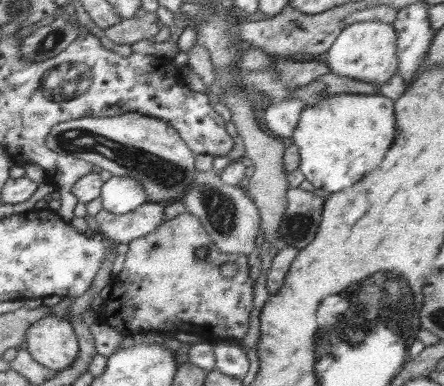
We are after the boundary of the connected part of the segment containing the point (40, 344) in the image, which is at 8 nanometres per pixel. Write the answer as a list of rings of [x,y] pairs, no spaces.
[[[50,314],[30,324],[23,347],[32,358],[50,370],[68,368],[79,352],[79,344],[69,320]]]

